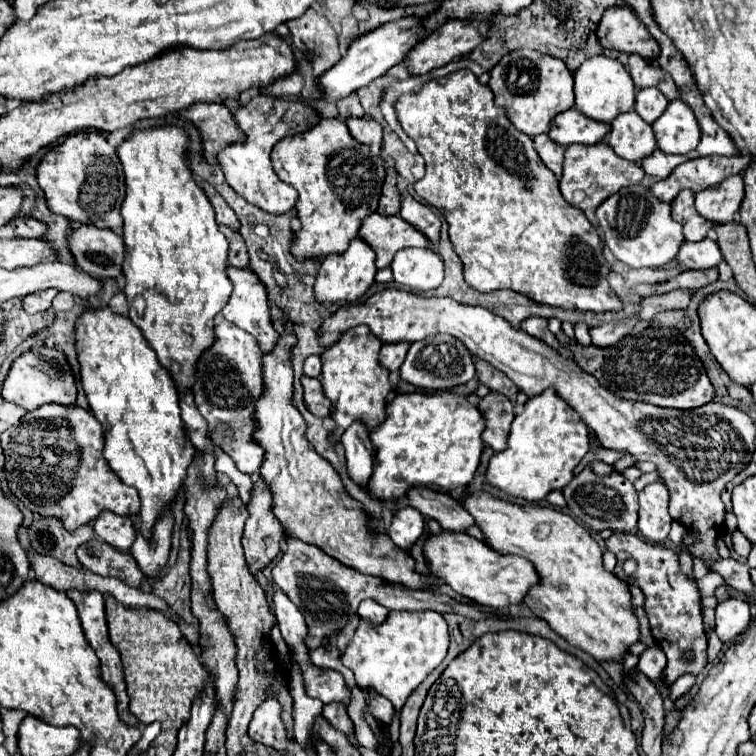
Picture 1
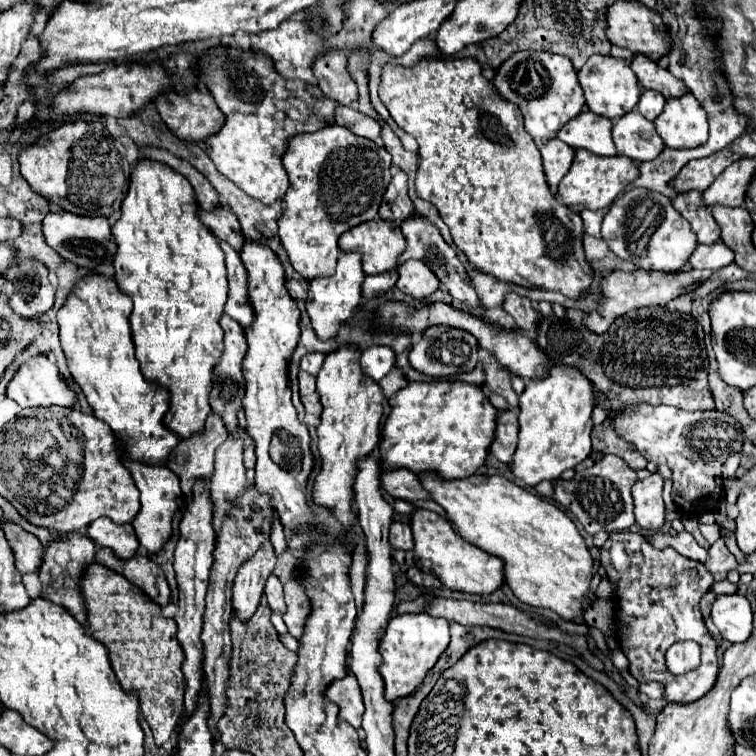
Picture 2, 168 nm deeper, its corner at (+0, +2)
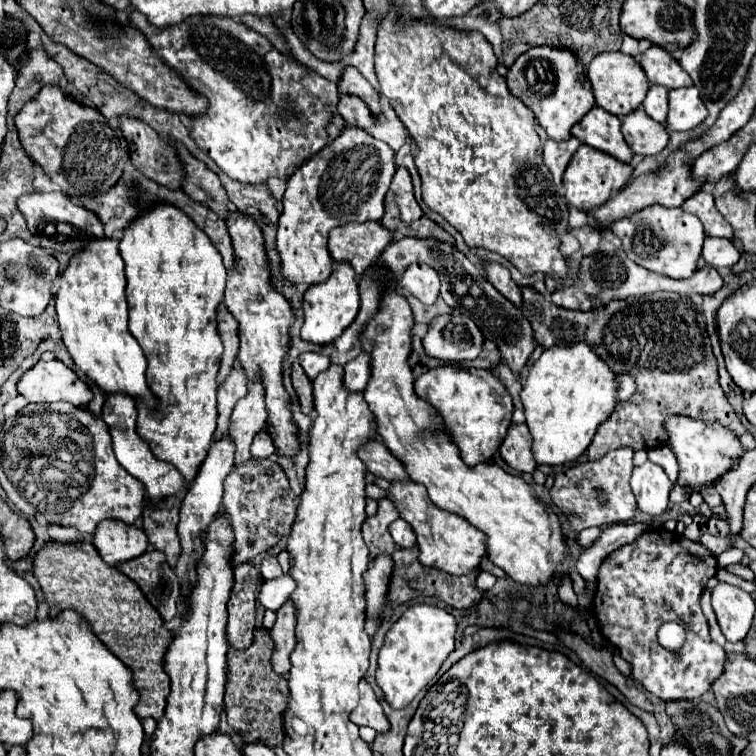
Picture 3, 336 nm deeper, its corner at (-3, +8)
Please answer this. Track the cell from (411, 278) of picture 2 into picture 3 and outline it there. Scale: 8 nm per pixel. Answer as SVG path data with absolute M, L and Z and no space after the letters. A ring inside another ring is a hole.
M413 263L401 277L401 287L405 287L413 297L425 305L433 305L439 297L439 277L437 271L425 263Z

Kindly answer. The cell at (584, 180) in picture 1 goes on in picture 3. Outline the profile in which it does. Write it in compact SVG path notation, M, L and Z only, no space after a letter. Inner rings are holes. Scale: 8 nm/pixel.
M581 145L565 169L565 177L563 177L565 197L567 197L569 205L573 205L585 213L593 211L595 207L603 205L613 193L623 189L627 185L631 173L633 173L631 165L613 159L611 155L607 155L599 149L593 149L589 145Z

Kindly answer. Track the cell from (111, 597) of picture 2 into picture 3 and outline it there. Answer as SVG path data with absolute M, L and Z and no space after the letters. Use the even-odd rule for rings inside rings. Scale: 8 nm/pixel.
M49 541L33 557L33 575L43 589L49 617L57 617L65 609L77 611L103 645L131 669L133 685L139 691L139 703L135 705L137 717L161 719L169 695L163 655L171 643L171 631L165 629L161 615L145 599L141 589L117 567L107 565L91 541Z

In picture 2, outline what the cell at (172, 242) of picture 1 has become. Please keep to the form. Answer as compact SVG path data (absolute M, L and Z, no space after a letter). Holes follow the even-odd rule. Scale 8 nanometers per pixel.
M138 159L132 169L128 195L122 201L122 215L112 227L112 235L118 245L118 253L114 257L114 279L120 291L134 303L130 325L136 359L140 361L140 369L146 379L154 379L154 383L162 383L170 391L170 411L164 415L164 425L176 431L182 439L202 431L204 419L210 413L208 391L212 383L212 367L224 351L224 331L218 321L224 313L228 297L228 279L218 237L200 221L198 211L200 207L194 203L194 189L184 175L166 167L166 163Z

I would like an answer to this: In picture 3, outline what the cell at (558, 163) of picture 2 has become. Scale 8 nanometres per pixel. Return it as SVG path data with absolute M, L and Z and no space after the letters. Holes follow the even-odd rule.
M575 137L567 139L567 141L553 141L553 139L547 139L545 141L545 147L543 147L543 163L547 165L547 169L551 171L553 179L555 179L555 187L561 189L561 177L563 177L563 171L567 169L573 153L577 151L577 147L581 145L581 141L577 141Z

